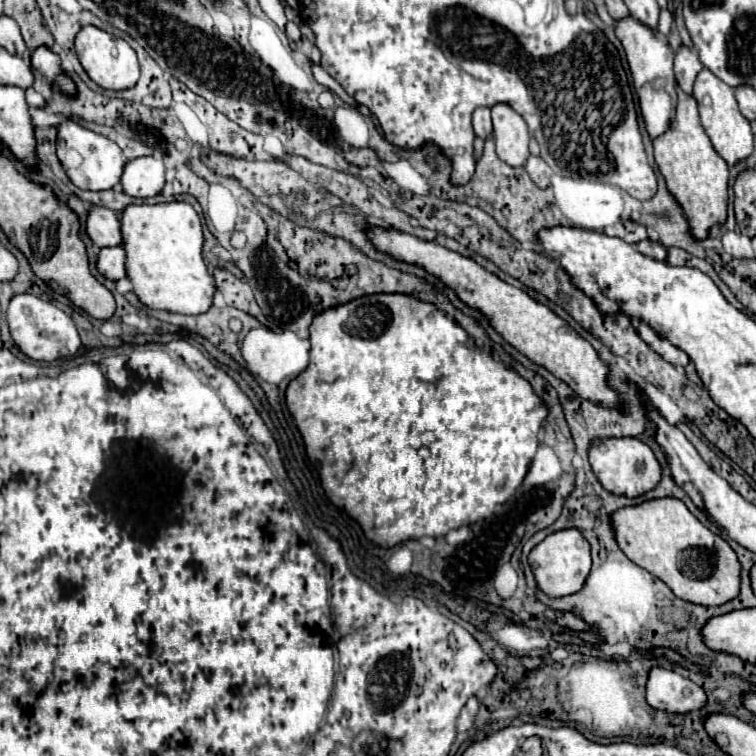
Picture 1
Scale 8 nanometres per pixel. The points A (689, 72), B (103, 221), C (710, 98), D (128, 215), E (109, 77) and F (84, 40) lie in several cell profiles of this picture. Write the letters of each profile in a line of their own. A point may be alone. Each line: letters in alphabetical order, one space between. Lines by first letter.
A
B
C
D
E F

